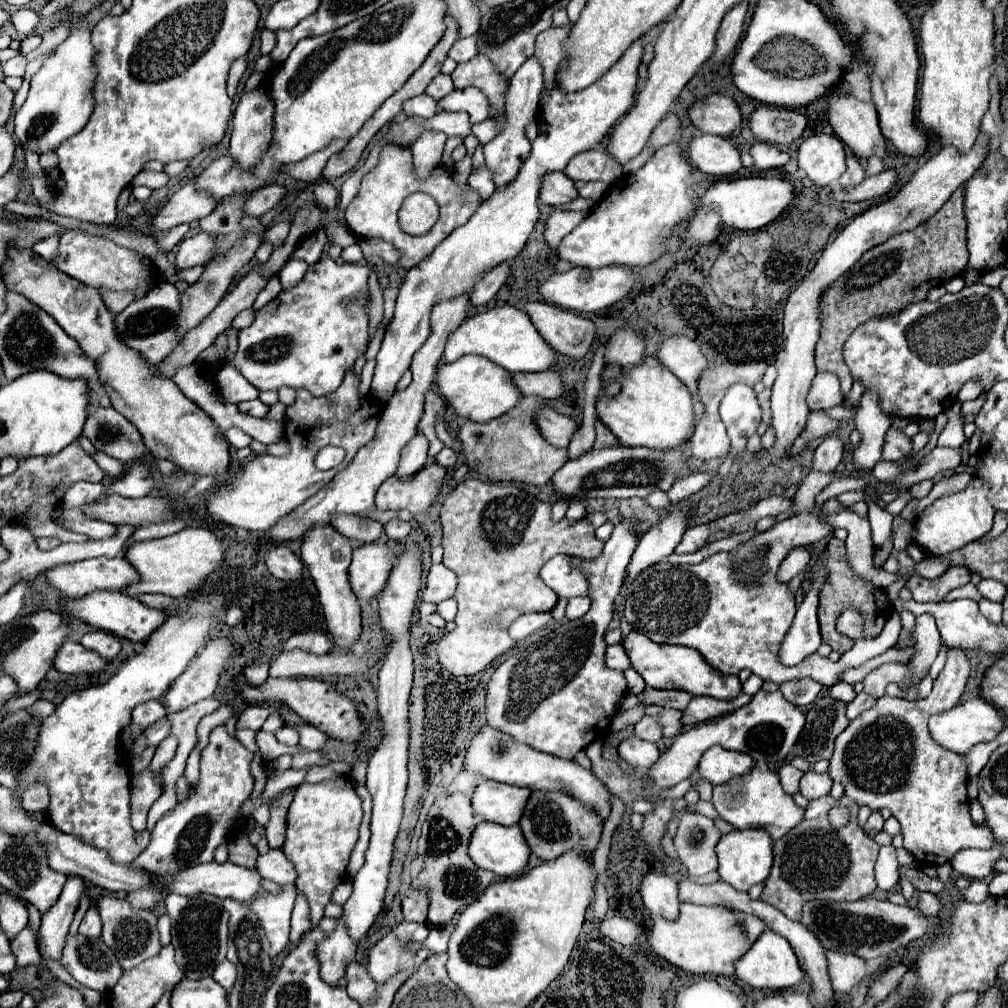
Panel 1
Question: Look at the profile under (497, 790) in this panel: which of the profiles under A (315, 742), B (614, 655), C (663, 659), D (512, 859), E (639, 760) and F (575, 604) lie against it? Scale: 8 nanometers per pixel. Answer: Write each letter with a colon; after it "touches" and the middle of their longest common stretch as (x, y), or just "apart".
A: apart
B: apart
C: apart
D: touches (498, 822)
E: apart
F: apart

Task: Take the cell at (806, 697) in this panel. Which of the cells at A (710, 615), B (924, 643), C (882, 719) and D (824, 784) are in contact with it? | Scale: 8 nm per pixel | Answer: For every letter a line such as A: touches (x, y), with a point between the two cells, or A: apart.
A: touches (802, 678)
B: apart
C: apart
D: apart

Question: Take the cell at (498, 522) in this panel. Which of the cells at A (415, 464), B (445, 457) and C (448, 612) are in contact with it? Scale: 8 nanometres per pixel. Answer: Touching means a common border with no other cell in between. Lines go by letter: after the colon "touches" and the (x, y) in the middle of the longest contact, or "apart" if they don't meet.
A: apart
B: apart
C: touches (456, 605)

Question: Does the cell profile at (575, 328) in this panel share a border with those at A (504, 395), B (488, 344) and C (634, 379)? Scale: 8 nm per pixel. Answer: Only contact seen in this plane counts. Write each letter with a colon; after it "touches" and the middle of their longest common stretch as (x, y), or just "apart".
A: apart
B: touches (537, 330)
C: apart

